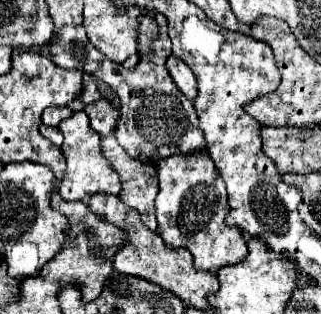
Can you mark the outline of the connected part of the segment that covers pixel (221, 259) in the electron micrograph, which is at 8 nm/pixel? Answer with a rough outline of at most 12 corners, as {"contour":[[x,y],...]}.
{"contour":[[206,153],[158,163],[158,233],[198,271],[248,247]]}

